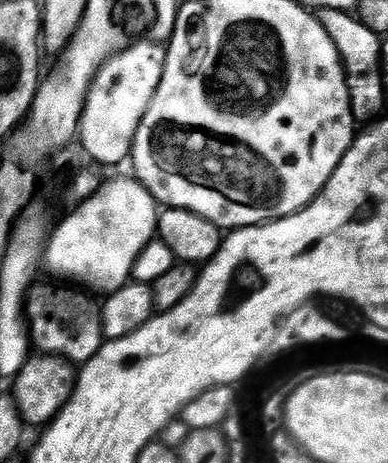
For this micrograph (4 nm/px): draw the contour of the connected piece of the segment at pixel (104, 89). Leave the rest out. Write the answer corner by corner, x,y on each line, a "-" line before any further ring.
151,41
143,42
135,42
126,51
120,51
107,60
87,93
80,147
82,145
96,162
107,163
110,167
131,158
134,138
144,121
144,113
148,113
148,105
152,105
152,97
156,97
156,89
164,73
166,47

